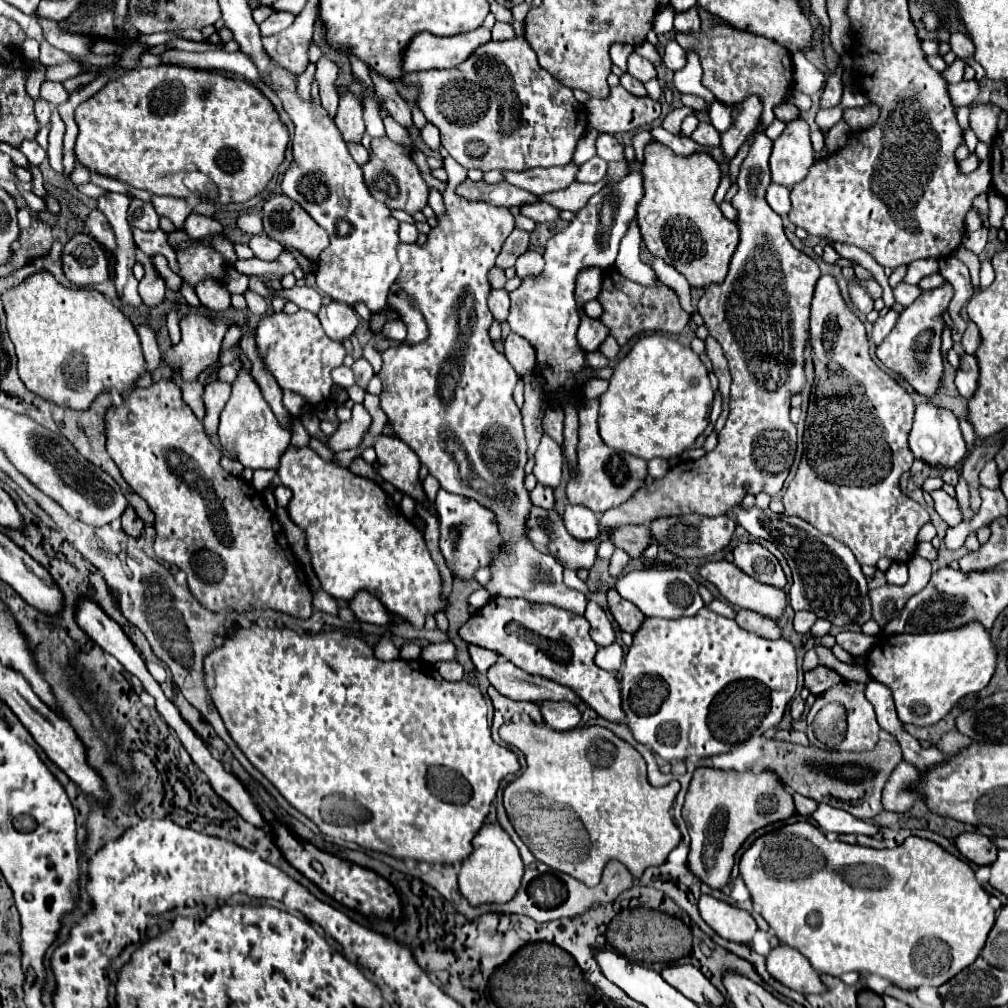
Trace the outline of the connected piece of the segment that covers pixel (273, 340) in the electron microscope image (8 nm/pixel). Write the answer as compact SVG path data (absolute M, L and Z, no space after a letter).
M305 309L297 311L295 315L287 315L283 311L263 315L257 325L257 347L279 387L303 395L311 405L329 397L333 387L331 369L343 365L345 359L343 345L329 339L321 329L319 319Z

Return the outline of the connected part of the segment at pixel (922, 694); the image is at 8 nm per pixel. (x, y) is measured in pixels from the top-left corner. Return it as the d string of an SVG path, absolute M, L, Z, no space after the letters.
M977 621L941 633L881 635L865 659L869 675L891 689L899 719L919 727L937 723L961 697L987 687L995 665L997 653L991 635Z

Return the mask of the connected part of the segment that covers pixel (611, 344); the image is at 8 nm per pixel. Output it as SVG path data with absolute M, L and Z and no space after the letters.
M608 336L603 343L601 343L601 347L599 347L599 351L603 353L609 360L615 359L620 351L620 346L615 340L615 338Z

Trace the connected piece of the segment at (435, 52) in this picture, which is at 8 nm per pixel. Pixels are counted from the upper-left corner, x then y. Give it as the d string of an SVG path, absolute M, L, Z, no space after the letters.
M479 27L453 37L437 37L429 31L417 33L401 55L403 73L425 69L449 69L465 61L481 43L491 39L491 29Z

